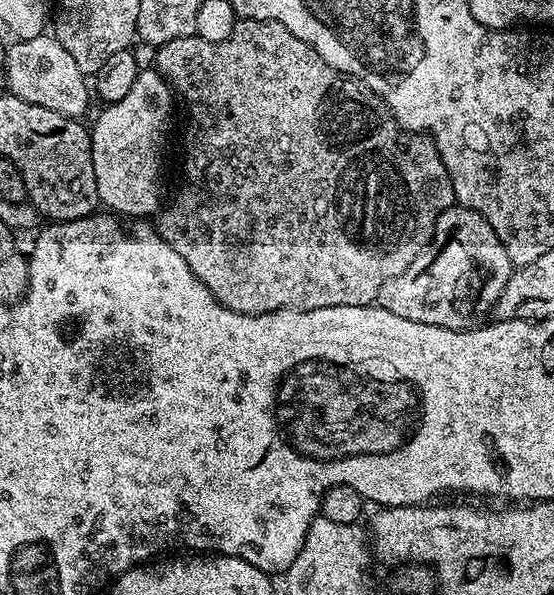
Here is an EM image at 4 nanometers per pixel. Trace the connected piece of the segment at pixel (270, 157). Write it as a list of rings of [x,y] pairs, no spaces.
[[[243,18],[238,20],[234,26],[229,27],[227,34],[230,35],[227,38],[220,39],[219,42],[213,42],[210,38],[191,36],[189,38],[168,40],[162,46],[157,47],[155,54],[158,55],[155,56],[153,65],[158,73],[163,75],[166,81],[169,82],[171,91],[181,101],[182,98],[186,101],[187,112],[194,114],[195,127],[190,126],[186,130],[186,175],[182,178],[182,187],[175,192],[174,199],[171,202],[169,199],[159,209],[156,215],[156,221],[158,221],[156,232],[172,248],[176,248],[176,252],[180,252],[180,256],[184,256],[184,264],[188,264],[188,268],[192,268],[195,276],[210,289],[218,302],[241,314],[263,314],[273,310],[311,310],[312,308],[336,308],[337,306],[368,306],[377,303],[380,284],[392,280],[392,276],[400,276],[400,272],[404,272],[404,268],[408,268],[408,264],[412,264],[412,260],[416,260],[418,253],[430,245],[430,240],[434,237],[436,220],[449,206],[455,205],[456,199],[452,188],[452,180],[448,176],[448,168],[444,168],[444,160],[436,148],[434,139],[425,132],[415,132],[402,127],[387,110],[385,102],[374,95],[361,80],[353,78],[350,74],[342,74],[336,68],[332,68],[332,64],[328,64],[324,60],[324,56],[320,56],[320,52],[316,52],[316,48],[312,48],[307,42],[300,40],[300,36],[292,36],[292,32],[288,32],[288,28],[284,28],[284,24],[273,22],[271,18],[268,20]]]

